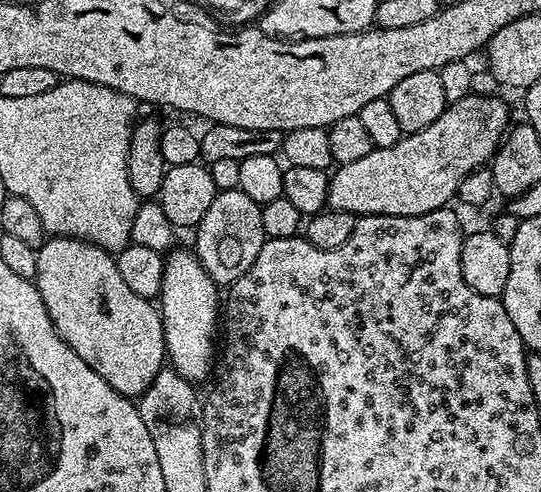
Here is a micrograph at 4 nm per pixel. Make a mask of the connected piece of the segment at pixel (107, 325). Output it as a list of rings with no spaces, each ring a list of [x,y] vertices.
[[[49,236],[44,244],[36,250],[36,258],[38,259],[38,267],[36,268],[34,284],[36,290],[42,295],[42,303],[46,303],[46,311],[50,315],[58,335],[75,351],[78,359],[82,359],[94,371],[98,371],[98,375],[102,375],[102,379],[106,379],[106,383],[110,383],[110,387],[114,387],[114,391],[118,391],[123,397],[139,398],[140,394],[145,393],[150,387],[150,383],[154,383],[154,379],[166,365],[164,320],[160,317],[159,308],[149,298],[142,295],[134,295],[134,291],[130,291],[130,287],[126,287],[126,283],[122,280],[122,274],[118,272],[115,256],[108,250],[94,245],[88,240],[80,240],[77,237]]]

